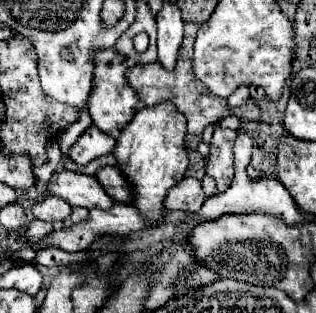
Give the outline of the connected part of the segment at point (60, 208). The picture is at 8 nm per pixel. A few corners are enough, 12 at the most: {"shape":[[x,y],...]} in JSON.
{"shape":[[47,196],[33,206],[35,218],[63,222],[71,216],[69,202]]}

